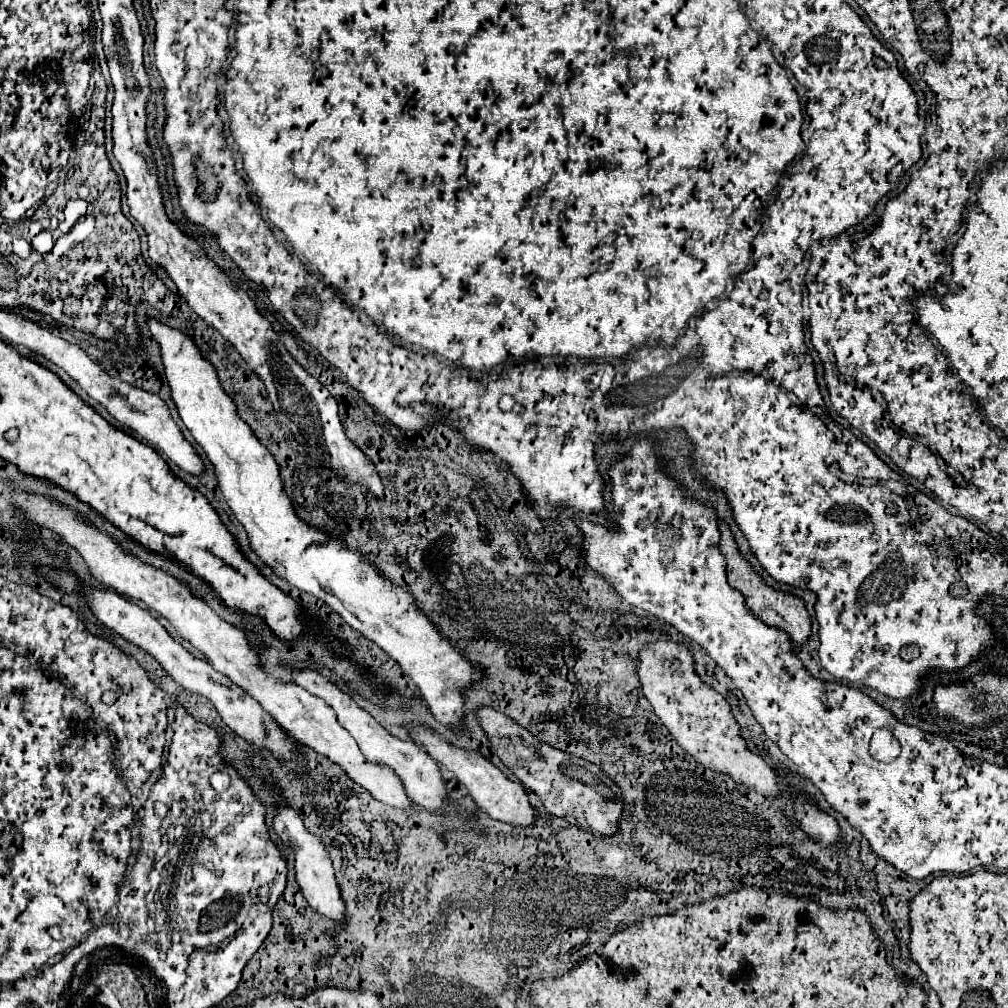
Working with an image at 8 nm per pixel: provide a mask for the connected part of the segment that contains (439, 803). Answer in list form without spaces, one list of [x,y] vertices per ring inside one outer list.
[[[293,668],[293,682],[297,682],[297,686],[305,688],[309,694],[325,700],[337,714],[339,724],[355,738],[355,742],[359,744],[361,752],[365,754],[365,758],[369,762],[377,762],[377,764],[385,764],[389,768],[393,768],[393,772],[399,776],[401,784],[405,786],[407,796],[421,804],[423,808],[427,808],[429,812],[447,812],[447,804],[445,804],[445,786],[443,786],[443,778],[441,778],[441,770],[439,766],[425,754],[425,750],[421,750],[415,742],[405,742],[395,738],[393,734],[389,734],[367,710],[363,710],[361,706],[357,706],[357,702],[343,692],[337,684],[333,684],[329,678],[325,678],[321,672],[317,672],[315,668]]]

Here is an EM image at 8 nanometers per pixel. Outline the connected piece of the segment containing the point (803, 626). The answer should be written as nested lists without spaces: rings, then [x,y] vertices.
[[[719,524],[719,528],[721,528],[721,542],[719,542],[721,554],[727,560],[727,568],[725,568],[727,580],[729,580],[729,586],[733,590],[737,590],[737,592],[743,594],[745,608],[749,608],[749,612],[755,618],[759,618],[761,622],[765,622],[767,626],[773,626],[773,628],[779,628],[779,630],[787,632],[793,644],[797,644],[797,646],[805,644],[809,640],[809,634],[811,634],[811,620],[809,620],[809,614],[805,610],[803,600],[799,600],[797,596],[785,594],[785,592],[777,592],[777,590],[769,588],[767,584],[763,584],[763,580],[757,576],[757,572],[753,572],[753,568],[741,558],[741,554],[737,550],[737,544],[735,544],[729,528],[723,526],[723,524]]]

